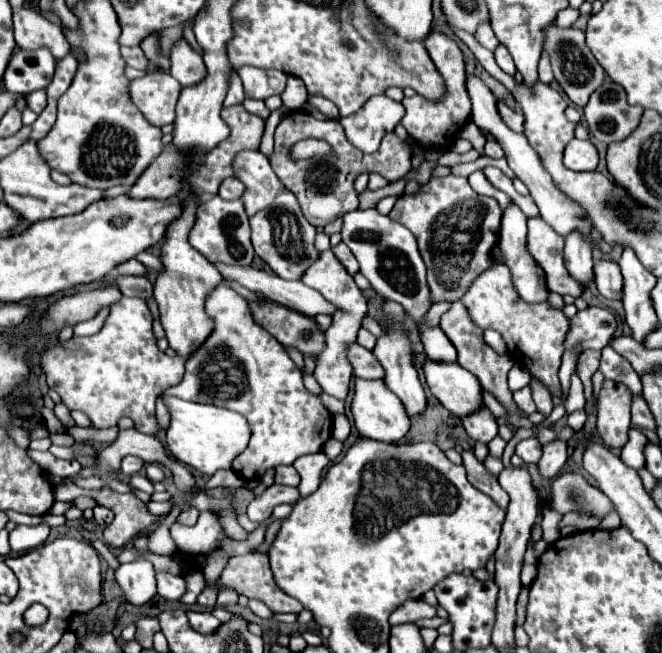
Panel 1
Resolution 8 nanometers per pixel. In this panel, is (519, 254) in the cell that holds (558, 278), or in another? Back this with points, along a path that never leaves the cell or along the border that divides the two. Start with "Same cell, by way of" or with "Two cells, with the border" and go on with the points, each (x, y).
Two cells, with the border (528, 219), (527, 247), (529, 248), (529, 253), (531, 253), (542, 269), (542, 272), (545, 272), (547, 289), (549, 291)

